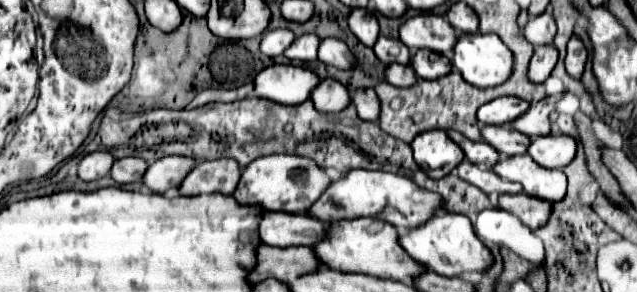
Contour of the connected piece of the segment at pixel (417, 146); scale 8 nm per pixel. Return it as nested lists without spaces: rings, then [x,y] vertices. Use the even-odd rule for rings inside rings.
[[[443,130],[419,134],[411,142],[411,148],[417,166],[427,174],[427,178],[433,180],[447,176],[465,158],[463,150]]]

